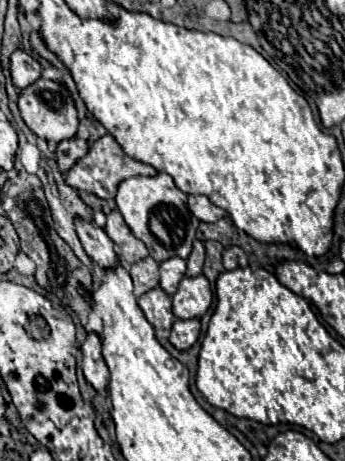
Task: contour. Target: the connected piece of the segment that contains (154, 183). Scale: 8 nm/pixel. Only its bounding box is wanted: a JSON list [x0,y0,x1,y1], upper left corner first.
[115,173,199,263]

